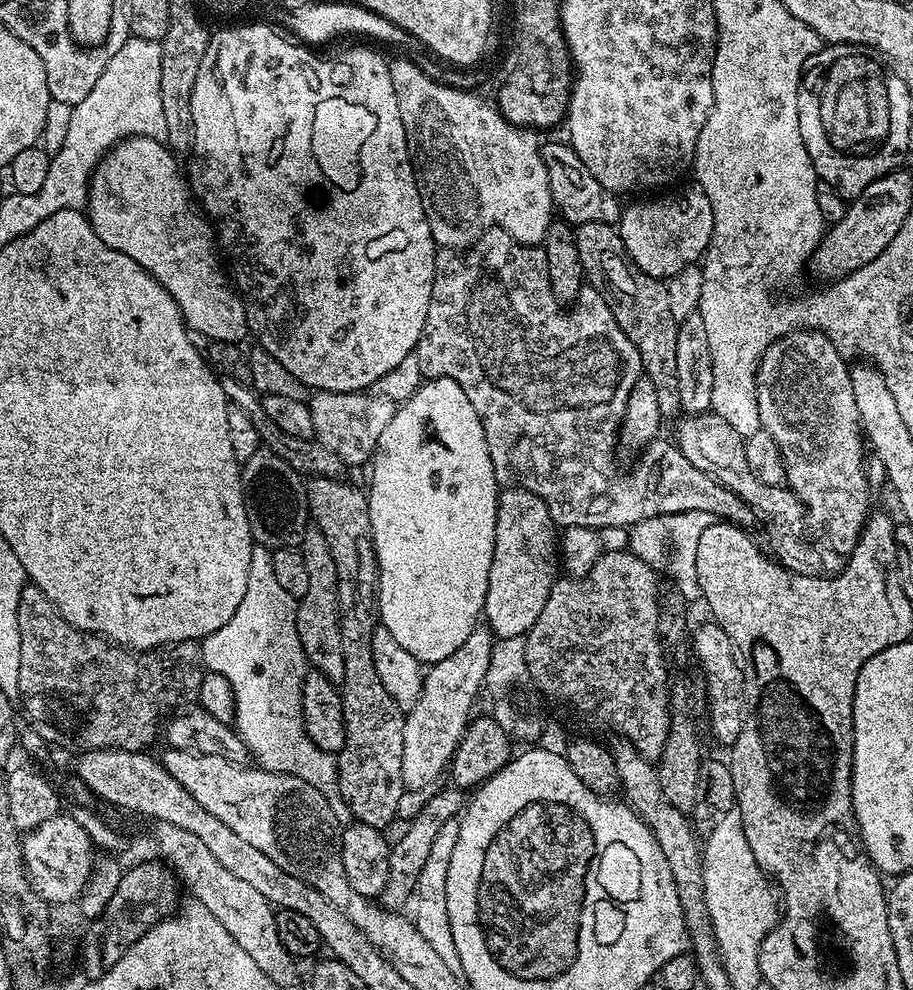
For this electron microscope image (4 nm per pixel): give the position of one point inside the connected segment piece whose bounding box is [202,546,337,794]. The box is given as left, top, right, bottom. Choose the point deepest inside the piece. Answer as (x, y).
(259, 647)

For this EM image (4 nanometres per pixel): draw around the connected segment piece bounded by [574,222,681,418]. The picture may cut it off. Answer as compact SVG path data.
M586 222L575 225L574 231L578 246L578 258L582 258L582 270L587 283L598 289L601 298L610 306L618 326L622 326L626 338L630 338L630 342L634 342L638 354L642 358L643 375L648 376L650 382L654 382L655 390L658 393L658 410L661 417L668 418L675 412L679 413L681 406L678 394L678 361L674 358L674 350L678 347L678 322L674 318L674 313L670 311L670 301L666 294L667 283L663 280L655 280L653 276L646 274L630 259L628 251L624 249L620 233L613 225L602 222Z

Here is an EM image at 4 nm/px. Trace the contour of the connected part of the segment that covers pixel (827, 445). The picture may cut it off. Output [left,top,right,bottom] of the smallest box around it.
[756,330,870,554]

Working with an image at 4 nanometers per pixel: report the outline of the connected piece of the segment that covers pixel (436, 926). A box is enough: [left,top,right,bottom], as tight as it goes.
[410,818,460,973]

